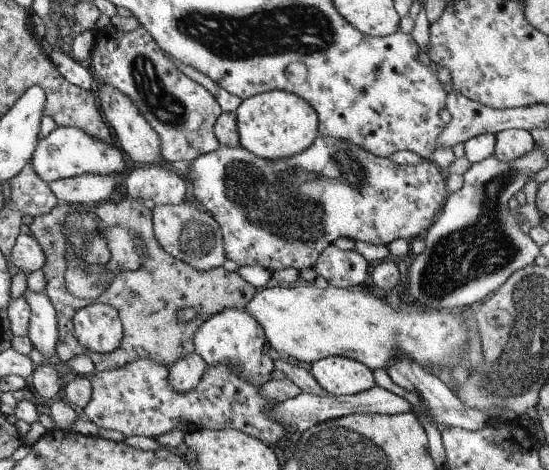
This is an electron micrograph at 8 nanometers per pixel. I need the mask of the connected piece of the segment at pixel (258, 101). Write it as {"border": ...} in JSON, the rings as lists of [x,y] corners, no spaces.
{"border":[[[270,90],[241,100],[234,111],[240,147],[266,160],[286,159],[304,151],[318,135],[318,117],[304,99],[288,91]]]}

